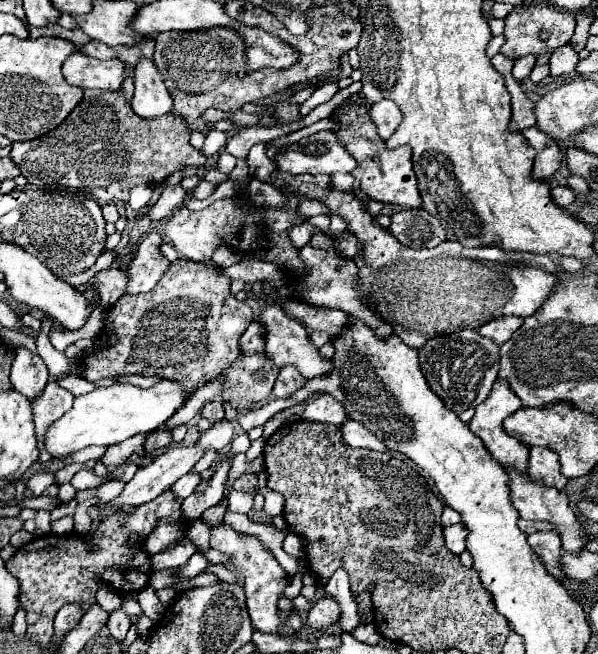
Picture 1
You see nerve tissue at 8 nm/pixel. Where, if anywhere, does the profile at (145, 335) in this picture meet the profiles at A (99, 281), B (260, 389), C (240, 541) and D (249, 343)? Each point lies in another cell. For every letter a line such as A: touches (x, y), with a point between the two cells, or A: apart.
A: touches (115, 301)
B: touches (230, 366)
C: apart
D: touches (241, 335)

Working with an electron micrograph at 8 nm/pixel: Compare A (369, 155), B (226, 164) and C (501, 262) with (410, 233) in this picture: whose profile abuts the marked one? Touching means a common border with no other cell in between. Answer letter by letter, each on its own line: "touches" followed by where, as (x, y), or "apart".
A: touches (413, 207)
B: apart
C: touches (411, 247)

